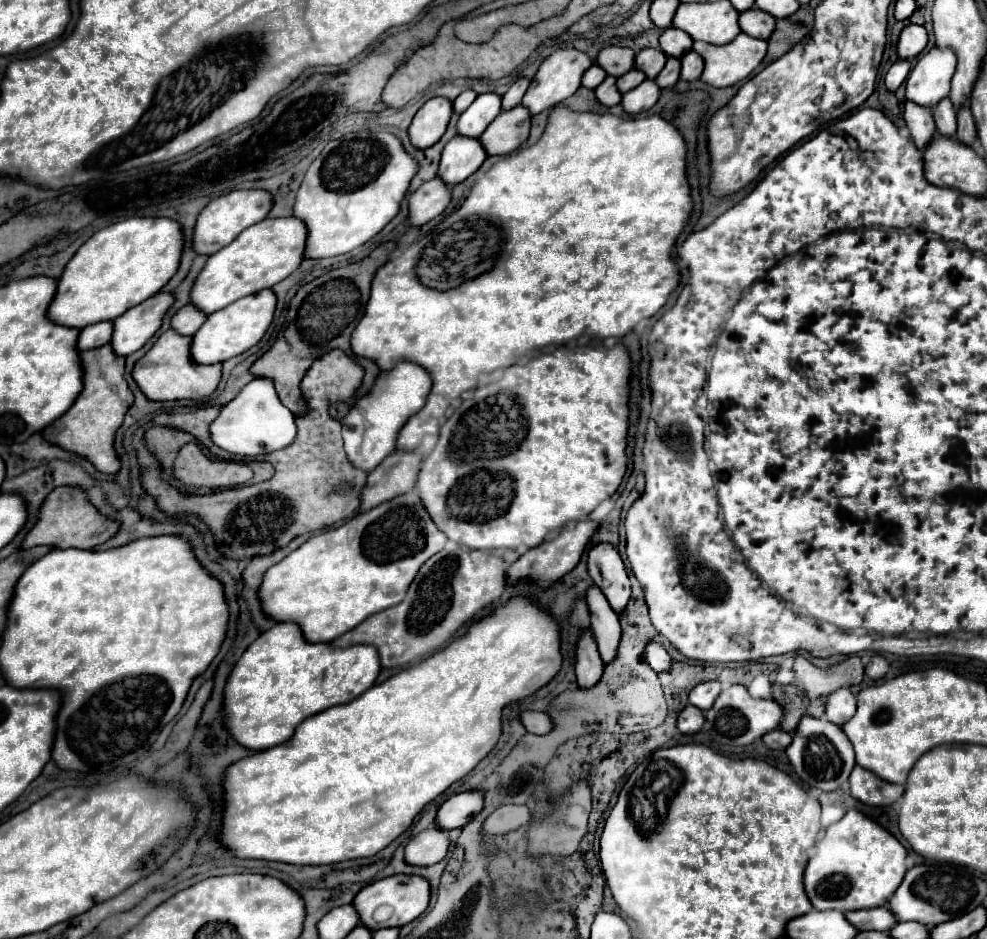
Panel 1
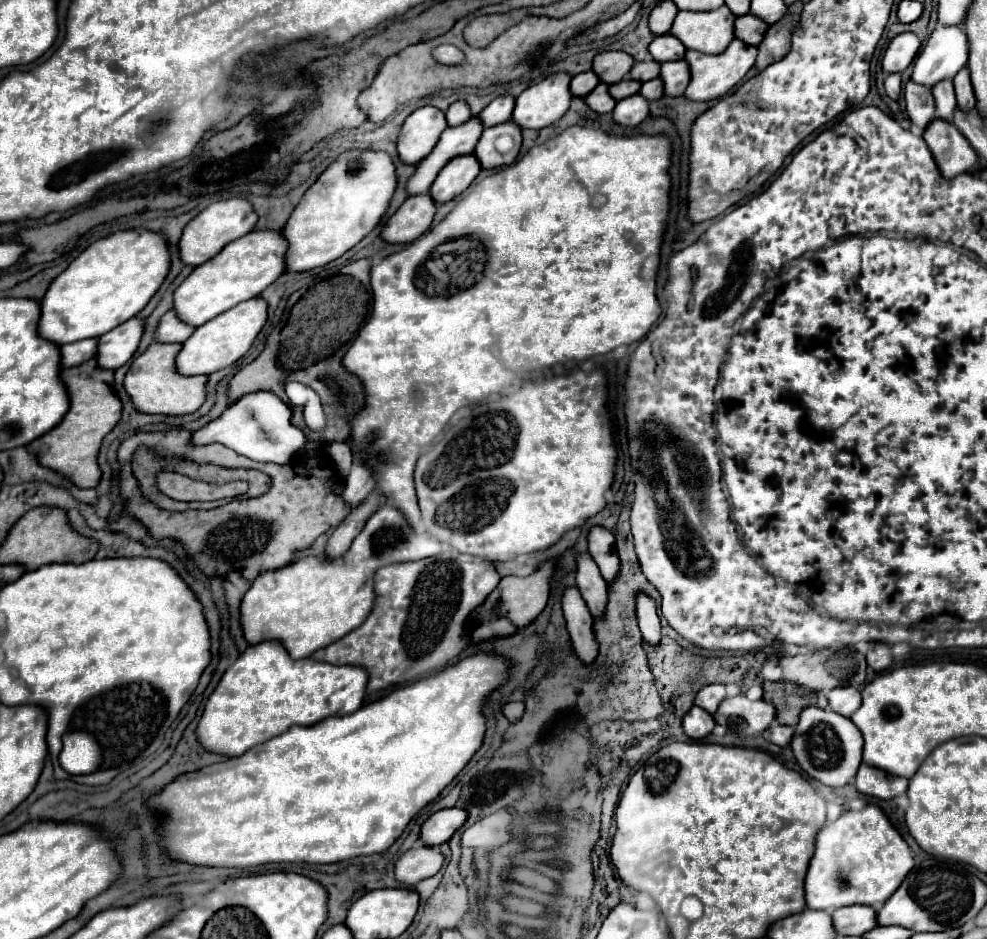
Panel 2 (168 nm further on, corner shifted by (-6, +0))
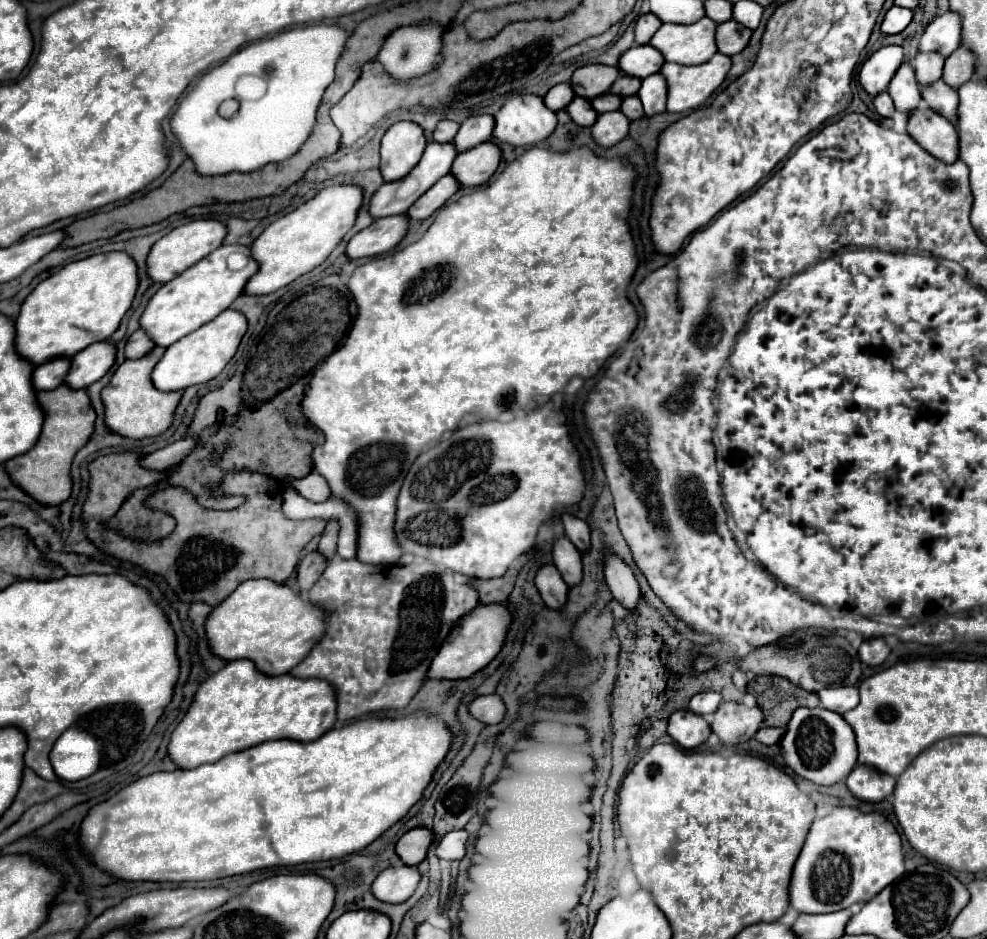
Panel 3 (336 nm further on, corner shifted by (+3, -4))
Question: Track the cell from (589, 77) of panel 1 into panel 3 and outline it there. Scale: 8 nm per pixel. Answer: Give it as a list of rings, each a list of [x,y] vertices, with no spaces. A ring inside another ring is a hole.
[[[560,83],[560,85],[554,85],[554,87],[546,93],[544,103],[546,103],[546,107],[550,107],[552,111],[560,111],[560,109],[566,109],[572,99],[574,99],[572,85],[570,85],[570,83]]]

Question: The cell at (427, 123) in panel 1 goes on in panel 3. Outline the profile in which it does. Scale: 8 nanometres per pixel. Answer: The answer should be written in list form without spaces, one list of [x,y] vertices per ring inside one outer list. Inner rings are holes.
[[[414,121],[394,123],[382,137],[380,171],[384,181],[396,181],[412,171],[426,147],[424,129]]]

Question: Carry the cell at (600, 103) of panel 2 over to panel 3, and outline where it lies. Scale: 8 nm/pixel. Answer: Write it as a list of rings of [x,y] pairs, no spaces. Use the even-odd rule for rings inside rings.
[[[586,97],[572,99],[572,103],[566,107],[566,111],[570,113],[572,121],[582,125],[582,127],[592,127],[596,117],[598,117],[598,113],[592,109],[592,105],[590,105],[590,101]]]

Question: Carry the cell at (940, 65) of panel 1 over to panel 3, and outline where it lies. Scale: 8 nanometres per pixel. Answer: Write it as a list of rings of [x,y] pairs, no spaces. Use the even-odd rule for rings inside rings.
[[[952,11],[936,17],[920,39],[920,53],[940,53],[944,59],[950,57],[958,47],[962,33],[960,33],[960,15],[954,15]]]

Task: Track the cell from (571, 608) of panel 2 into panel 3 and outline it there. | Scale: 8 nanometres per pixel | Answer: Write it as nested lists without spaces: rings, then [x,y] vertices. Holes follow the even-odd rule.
[[[546,565],[538,571],[536,575],[536,587],[544,599],[544,603],[554,609],[560,611],[566,601],[568,601],[568,585],[564,583],[564,579],[560,577],[558,569],[554,565]]]

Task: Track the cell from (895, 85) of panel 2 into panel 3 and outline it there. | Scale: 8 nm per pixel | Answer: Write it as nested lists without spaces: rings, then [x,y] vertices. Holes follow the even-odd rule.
[[[882,91],[882,93],[878,93],[878,95],[874,97],[874,107],[876,107],[876,111],[878,111],[882,117],[892,117],[892,113],[894,113],[894,103],[892,103],[888,91]]]

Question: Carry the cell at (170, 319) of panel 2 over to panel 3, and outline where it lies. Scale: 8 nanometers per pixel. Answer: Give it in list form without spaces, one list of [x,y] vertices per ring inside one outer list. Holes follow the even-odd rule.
[[[138,329],[130,335],[130,339],[126,343],[126,357],[138,359],[138,357],[144,357],[146,353],[150,353],[152,349],[154,349],[154,341],[148,337],[148,333],[144,329]]]

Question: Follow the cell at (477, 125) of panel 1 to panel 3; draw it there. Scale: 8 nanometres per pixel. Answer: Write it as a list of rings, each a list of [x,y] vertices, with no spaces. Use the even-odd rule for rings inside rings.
[[[438,141],[428,143],[422,159],[418,161],[418,165],[416,165],[404,179],[384,183],[384,185],[372,195],[370,213],[372,213],[374,217],[388,217],[388,215],[406,213],[406,211],[410,209],[410,205],[412,205],[426,189],[430,189],[440,177],[444,177],[444,175],[452,169],[452,163],[454,163],[456,157],[458,157],[458,151],[456,151],[454,143],[438,143]]]

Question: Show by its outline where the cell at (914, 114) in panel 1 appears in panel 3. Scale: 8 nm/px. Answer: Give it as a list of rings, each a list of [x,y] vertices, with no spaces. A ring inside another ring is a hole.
[[[908,63],[900,65],[900,69],[896,71],[896,75],[892,77],[892,81],[888,85],[888,93],[894,101],[896,111],[900,111],[900,113],[910,115],[914,109],[920,107],[922,93],[920,93],[920,87],[916,83],[912,65],[908,65]]]

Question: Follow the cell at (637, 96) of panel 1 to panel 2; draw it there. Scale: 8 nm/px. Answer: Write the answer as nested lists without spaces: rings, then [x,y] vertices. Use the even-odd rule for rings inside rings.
[[[631,95],[623,101],[617,101],[613,109],[615,123],[623,127],[635,127],[649,115],[649,103],[641,95]]]

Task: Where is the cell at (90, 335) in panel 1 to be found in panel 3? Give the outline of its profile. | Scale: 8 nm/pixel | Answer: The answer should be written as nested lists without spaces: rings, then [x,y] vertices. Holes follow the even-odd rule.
[[[68,357],[50,359],[50,361],[46,361],[34,369],[32,383],[38,391],[50,391],[50,387],[58,387],[58,383],[64,383],[68,371],[70,371],[70,359]]]

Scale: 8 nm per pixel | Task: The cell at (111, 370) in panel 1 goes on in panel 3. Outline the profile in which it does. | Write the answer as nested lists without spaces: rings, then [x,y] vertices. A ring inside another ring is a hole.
[[[62,383],[62,389],[56,387],[52,391],[38,391],[36,397],[40,407],[44,409],[42,433],[28,453],[6,461],[6,471],[12,481],[20,485],[28,495],[32,495],[38,503],[60,505],[72,493],[70,465],[78,449],[82,449],[94,433],[96,411],[92,409],[86,389],[72,389],[66,383]]]

